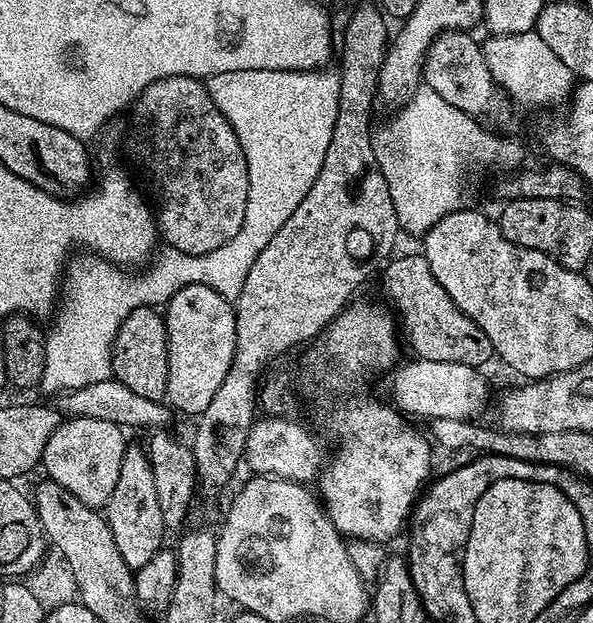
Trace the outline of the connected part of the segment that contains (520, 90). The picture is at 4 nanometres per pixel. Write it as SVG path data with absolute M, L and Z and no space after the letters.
M539 33L491 35L486 39L488 41L482 42L485 63L495 84L516 106L528 105L531 109L543 109L546 105L562 106L570 98L577 78L569 71L569 67L565 67L565 63L561 63L561 59L557 59L557 55L553 55L553 50Z

